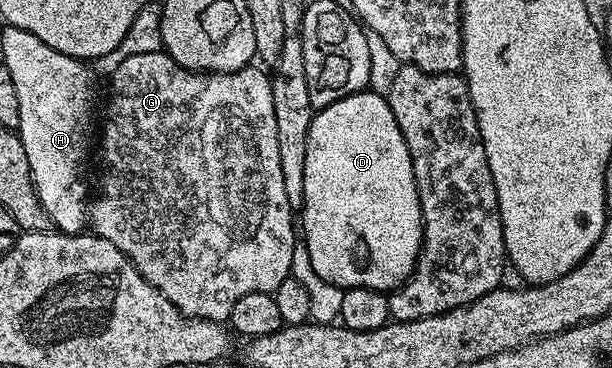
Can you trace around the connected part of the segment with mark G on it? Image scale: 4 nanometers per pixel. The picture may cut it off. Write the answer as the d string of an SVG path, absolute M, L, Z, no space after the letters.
M157 51L157 53L132 53L129 57L124 57L116 65L116 70L112 73L112 86L108 89L108 110L104 113L104 134L99 134L98 145L100 141L100 194L93 196L90 201L90 229L95 236L106 239L122 251L134 263L134 267L174 307L178 307L180 313L188 317L197 317L203 321L227 322L234 311L234 303L242 299L242 295L250 295L250 291L262 291L263 293L275 294L278 283L282 283L292 272L292 260L294 259L294 243L298 239L298 225L292 222L294 211L290 207L290 199L286 199L286 187L282 184L282 162L278 156L278 127L274 120L274 95L272 94L271 76L263 68L255 64L245 65L243 69L233 73L209 73L207 71L197 71L194 69L183 69L179 63L174 60L169 53Z

